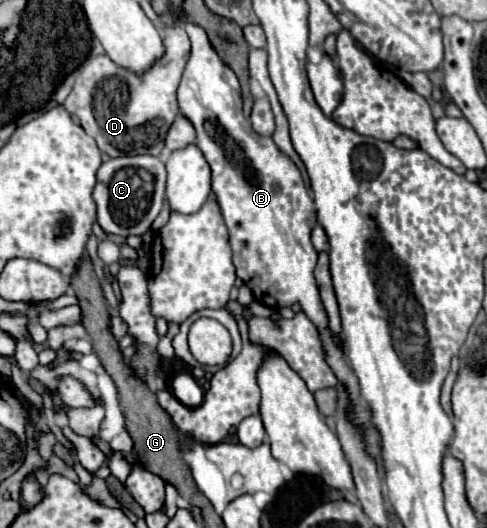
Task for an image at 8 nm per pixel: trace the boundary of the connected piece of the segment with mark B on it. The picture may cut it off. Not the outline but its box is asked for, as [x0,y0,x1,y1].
[178,23,370,423]

